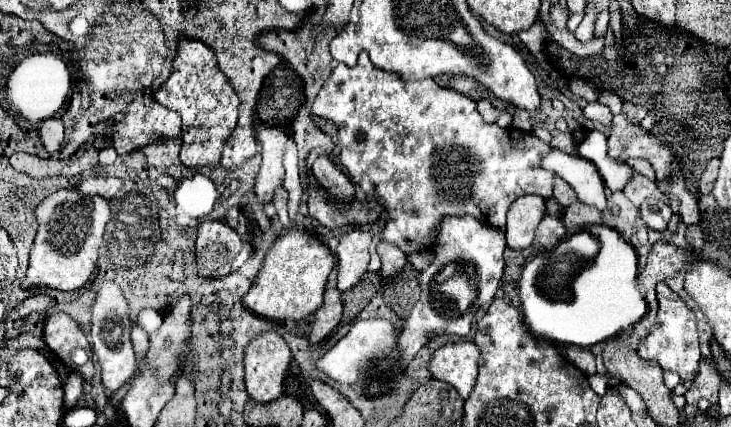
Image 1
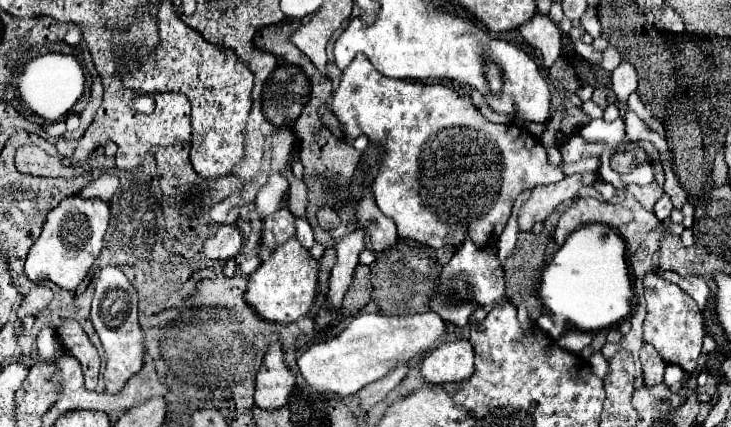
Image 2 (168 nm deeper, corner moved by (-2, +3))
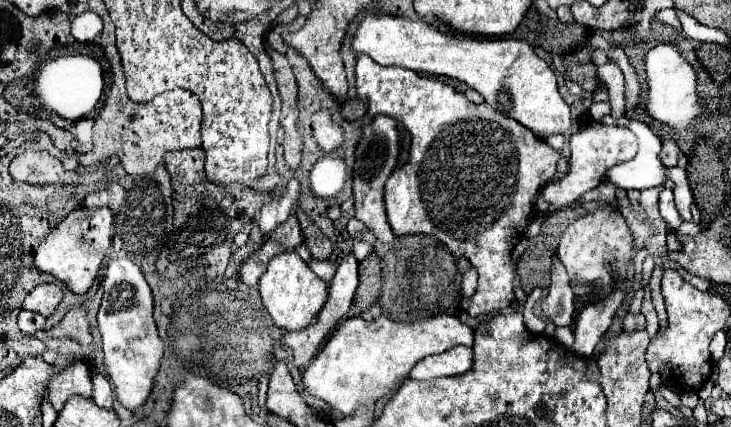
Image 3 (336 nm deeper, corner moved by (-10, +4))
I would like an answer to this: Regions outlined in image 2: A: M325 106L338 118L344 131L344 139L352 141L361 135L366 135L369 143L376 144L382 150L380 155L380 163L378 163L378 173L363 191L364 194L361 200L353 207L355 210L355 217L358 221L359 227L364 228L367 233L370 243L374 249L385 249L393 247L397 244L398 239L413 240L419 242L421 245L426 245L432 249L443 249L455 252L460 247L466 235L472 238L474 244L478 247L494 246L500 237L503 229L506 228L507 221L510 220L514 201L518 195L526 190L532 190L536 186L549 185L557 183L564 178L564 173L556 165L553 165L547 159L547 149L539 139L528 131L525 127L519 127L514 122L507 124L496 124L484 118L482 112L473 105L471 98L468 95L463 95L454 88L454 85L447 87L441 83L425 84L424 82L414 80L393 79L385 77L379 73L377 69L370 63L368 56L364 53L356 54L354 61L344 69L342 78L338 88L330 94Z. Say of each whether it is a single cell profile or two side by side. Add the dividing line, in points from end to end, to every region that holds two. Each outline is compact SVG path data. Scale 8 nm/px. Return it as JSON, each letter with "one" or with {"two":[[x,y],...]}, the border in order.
{"A":{"two":[[366,186],[370,189],[375,204],[393,221],[399,237]]}}

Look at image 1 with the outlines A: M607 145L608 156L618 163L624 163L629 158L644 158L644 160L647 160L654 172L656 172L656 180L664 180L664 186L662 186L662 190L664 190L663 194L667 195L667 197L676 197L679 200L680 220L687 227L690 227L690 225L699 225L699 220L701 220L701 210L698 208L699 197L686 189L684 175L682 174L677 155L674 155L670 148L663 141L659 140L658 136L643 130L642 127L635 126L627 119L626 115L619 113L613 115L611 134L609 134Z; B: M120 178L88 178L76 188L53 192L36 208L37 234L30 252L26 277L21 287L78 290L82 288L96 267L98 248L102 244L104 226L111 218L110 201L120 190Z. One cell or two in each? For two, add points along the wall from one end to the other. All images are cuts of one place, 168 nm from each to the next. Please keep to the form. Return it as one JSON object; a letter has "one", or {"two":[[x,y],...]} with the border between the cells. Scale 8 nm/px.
{"A":"one","B":{"two":[[77,192],[84,195],[98,195],[108,200]]}}

